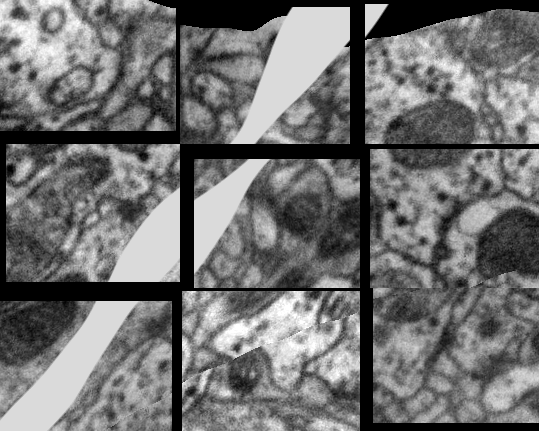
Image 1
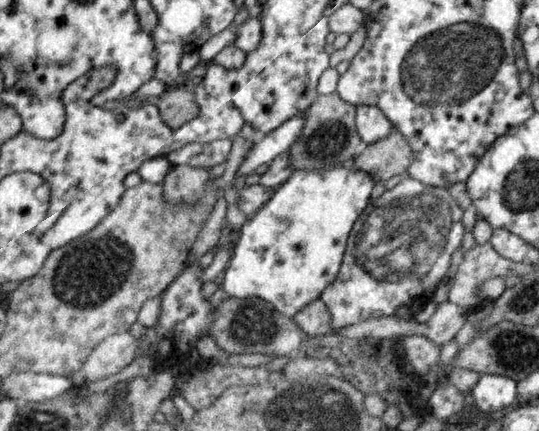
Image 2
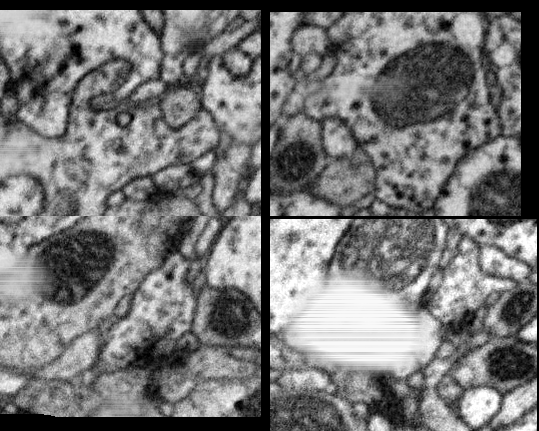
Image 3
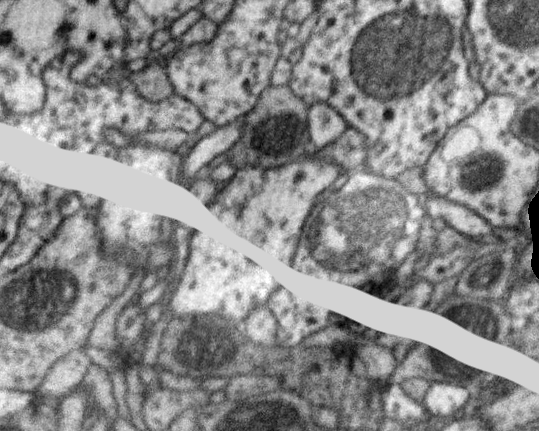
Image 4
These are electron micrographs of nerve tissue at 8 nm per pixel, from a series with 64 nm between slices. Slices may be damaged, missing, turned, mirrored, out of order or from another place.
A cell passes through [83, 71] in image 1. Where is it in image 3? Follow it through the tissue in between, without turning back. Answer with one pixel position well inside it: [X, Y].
[97, 157]

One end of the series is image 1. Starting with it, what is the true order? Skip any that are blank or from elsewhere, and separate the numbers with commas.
1, 3, 2, 4

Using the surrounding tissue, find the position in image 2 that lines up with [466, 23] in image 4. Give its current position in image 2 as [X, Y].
[516, 38]

